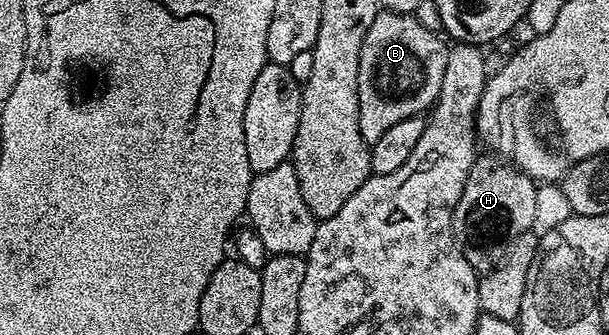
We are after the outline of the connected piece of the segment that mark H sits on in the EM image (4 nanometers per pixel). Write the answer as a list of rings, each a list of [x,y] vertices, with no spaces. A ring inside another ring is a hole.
[[[484,157],[478,158],[467,173],[463,197],[453,210],[453,236],[461,246],[463,257],[478,273],[494,271],[509,256],[510,241],[532,229],[535,220],[538,184],[516,167],[500,167]]]

